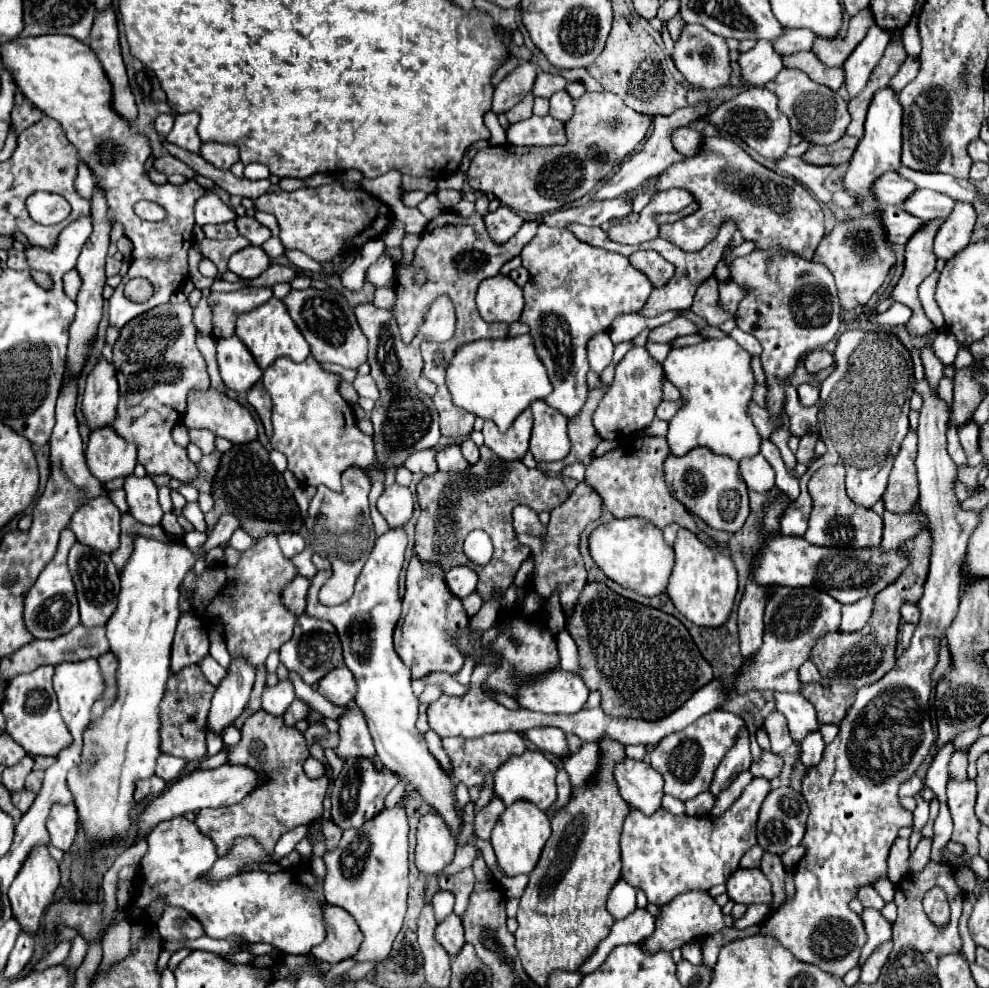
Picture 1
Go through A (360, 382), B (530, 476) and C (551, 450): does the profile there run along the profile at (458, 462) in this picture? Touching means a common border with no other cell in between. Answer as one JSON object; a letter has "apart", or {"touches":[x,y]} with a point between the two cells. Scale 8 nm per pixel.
{"A":"apart","B":{"touches":[453,470]},"C":"apart"}

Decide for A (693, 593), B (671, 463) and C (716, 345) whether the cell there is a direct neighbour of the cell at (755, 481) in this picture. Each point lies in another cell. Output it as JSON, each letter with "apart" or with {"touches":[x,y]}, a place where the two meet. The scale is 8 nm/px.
{"A":"apart","B":{"touches":[742,476]},"C":{"touches":[749,457]}}

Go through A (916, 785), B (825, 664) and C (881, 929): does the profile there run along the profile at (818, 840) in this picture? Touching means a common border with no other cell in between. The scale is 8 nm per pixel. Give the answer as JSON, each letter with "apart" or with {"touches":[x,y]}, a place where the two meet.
{"A":{"touches":[902,783]},"B":{"touches":[864,686]},"C":{"touches":[865,934]}}

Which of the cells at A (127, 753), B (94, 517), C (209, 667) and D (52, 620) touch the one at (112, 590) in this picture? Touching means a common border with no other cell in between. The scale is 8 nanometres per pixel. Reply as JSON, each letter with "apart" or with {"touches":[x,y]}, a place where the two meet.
{"A":{"touches":[117,597]},"B":{"touches":[92,546]},"C":"apart","D":{"touches":[73,581]}}

